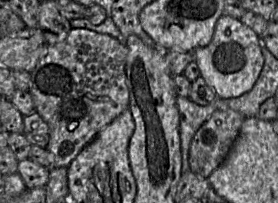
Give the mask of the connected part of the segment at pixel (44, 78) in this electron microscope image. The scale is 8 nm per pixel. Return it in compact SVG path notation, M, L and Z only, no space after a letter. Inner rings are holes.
M71 29L64 41L48 45L42 53L35 68L30 72L29 92L35 111L49 127L50 140L46 149L53 154L54 162L47 168L68 167L105 126L129 107L126 57L125 43L120 43L110 35L87 29Z

